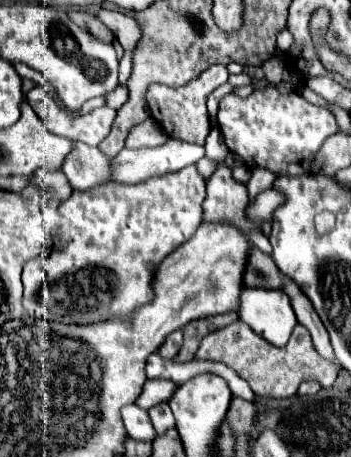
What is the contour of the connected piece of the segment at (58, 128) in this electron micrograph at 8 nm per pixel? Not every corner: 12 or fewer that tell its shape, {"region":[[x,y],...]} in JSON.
{"region":[[35,87],[27,103],[43,125],[71,141],[99,145],[117,111],[101,107],[69,117]]}

